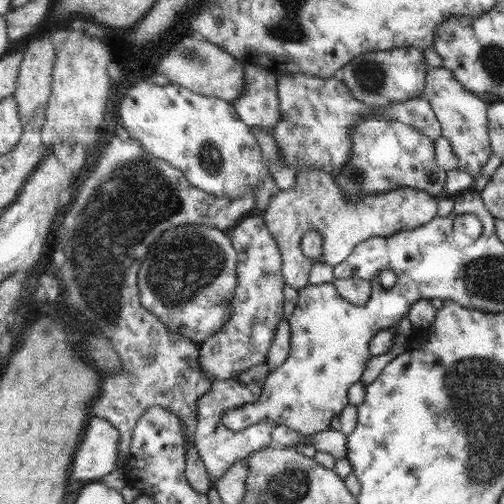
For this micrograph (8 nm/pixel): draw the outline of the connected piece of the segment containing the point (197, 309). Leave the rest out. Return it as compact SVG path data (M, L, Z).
M184 224L178 228L170 228L160 234L160 240L146 256L138 272L138 288L140 302L144 308L158 316L158 319L172 332L190 337L198 345L206 341L210 335L220 331L222 325L230 317L230 301L236 291L236 272L238 266L237 252L232 246L229 232L210 228L204 224Z

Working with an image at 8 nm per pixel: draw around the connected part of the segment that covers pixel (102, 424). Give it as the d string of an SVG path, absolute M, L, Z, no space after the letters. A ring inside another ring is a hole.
M96 416L90 418L88 424L86 424L86 430L84 430L84 438L78 444L78 450L75 450L73 455L72 478L98 482L103 476L117 469L118 443L120 443L120 434L114 426L110 425L106 420L96 418Z

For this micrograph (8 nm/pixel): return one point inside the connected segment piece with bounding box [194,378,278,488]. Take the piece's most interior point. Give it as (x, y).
(219, 447)

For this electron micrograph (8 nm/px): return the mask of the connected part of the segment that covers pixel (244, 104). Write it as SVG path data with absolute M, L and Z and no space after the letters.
M244 64L244 93L234 100L238 118L252 127L266 129L271 135L280 120L277 77L259 65Z

